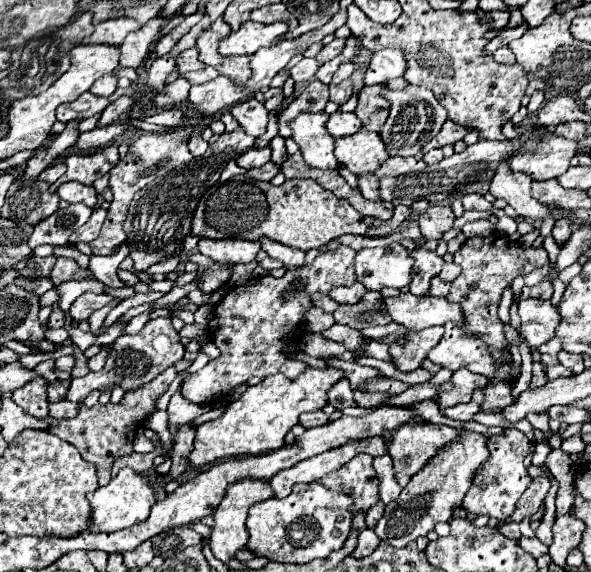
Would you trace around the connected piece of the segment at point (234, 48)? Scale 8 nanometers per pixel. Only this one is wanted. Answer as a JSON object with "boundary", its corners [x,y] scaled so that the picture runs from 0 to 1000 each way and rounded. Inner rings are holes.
{"boundary":[[[413,38],[403,56],[393,56],[372,73],[372,94],[379,98],[406,98],[406,94],[430,94],[440,80],[464,80],[470,70],[481,66],[487,56],[484,38]]]}

